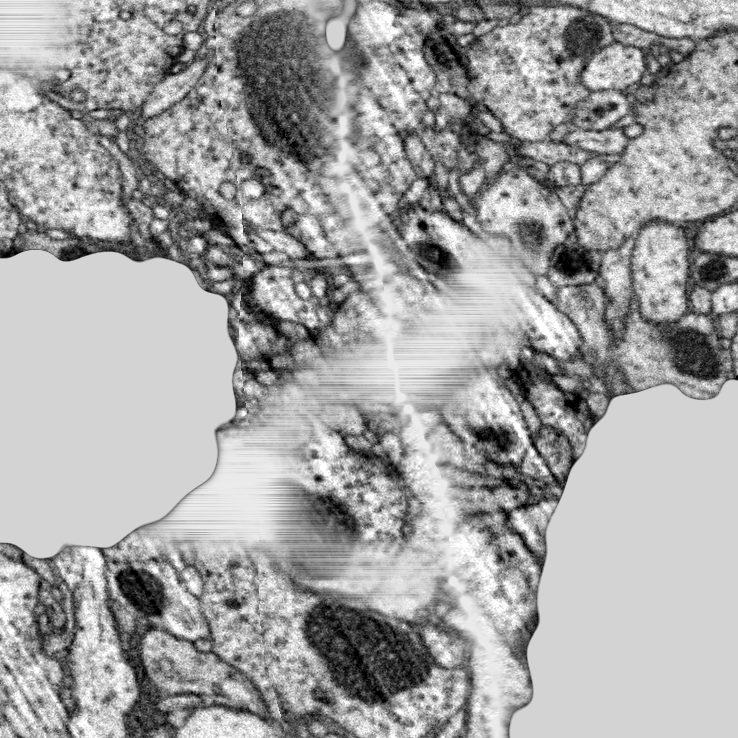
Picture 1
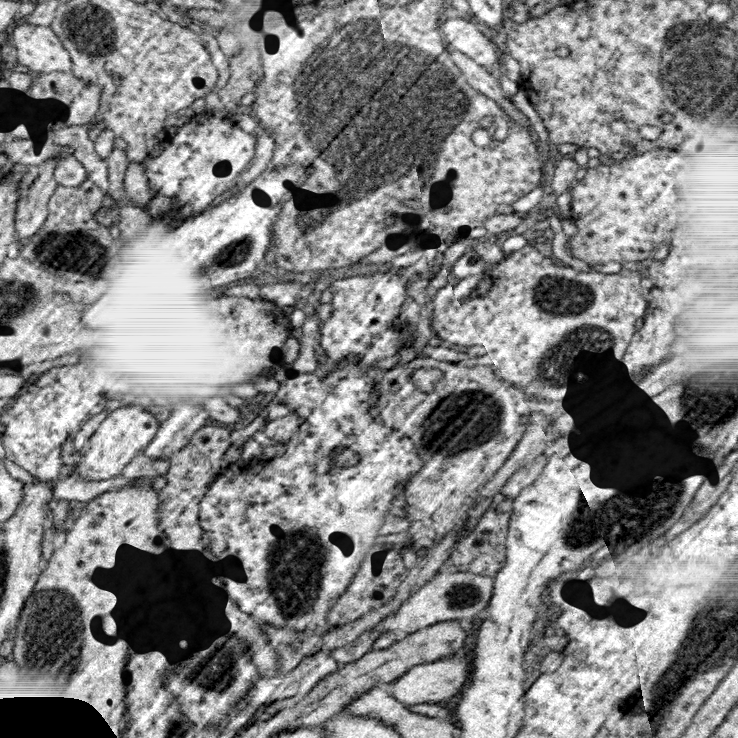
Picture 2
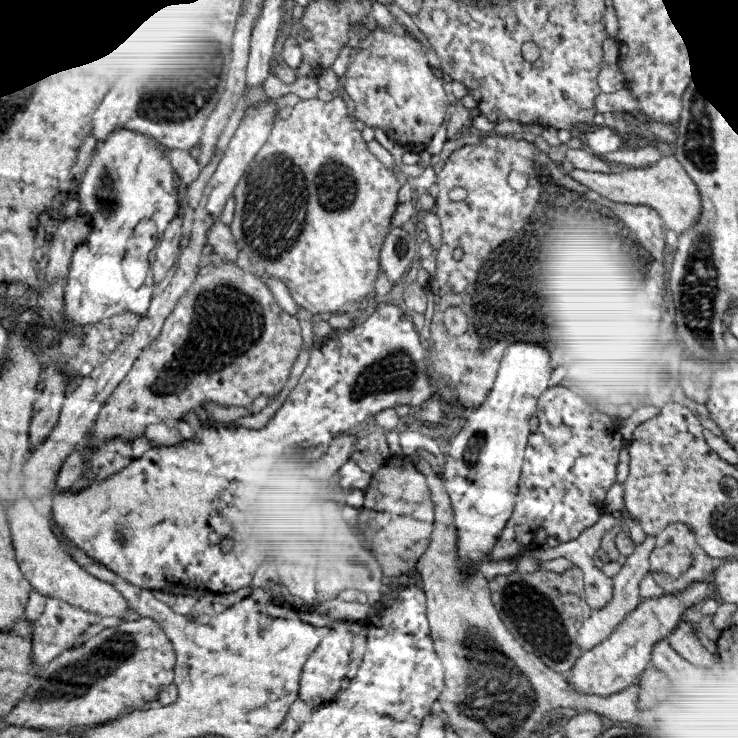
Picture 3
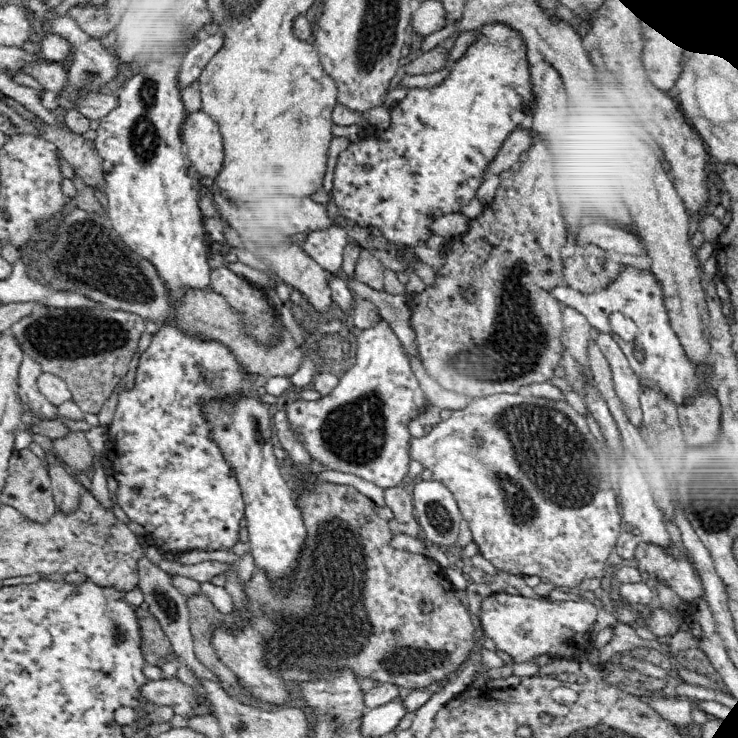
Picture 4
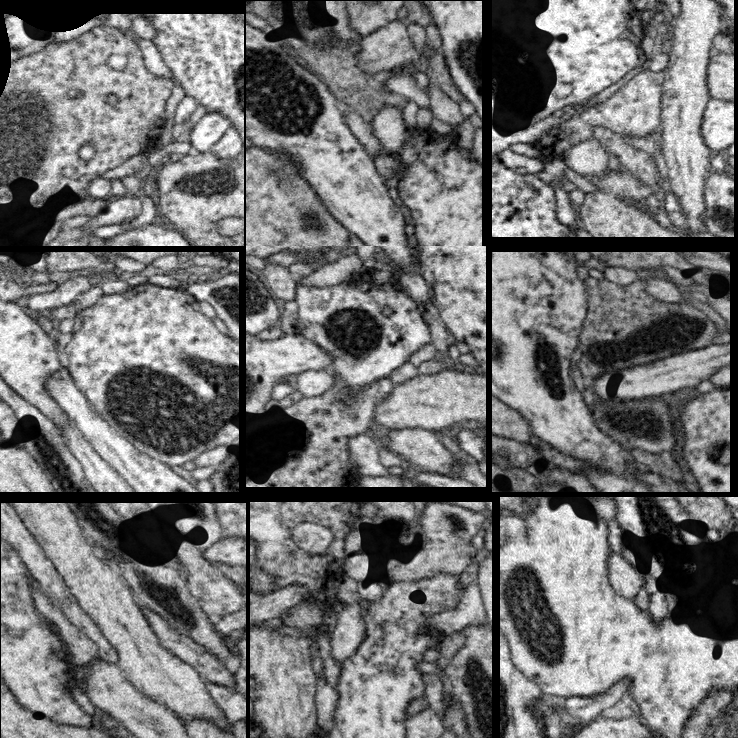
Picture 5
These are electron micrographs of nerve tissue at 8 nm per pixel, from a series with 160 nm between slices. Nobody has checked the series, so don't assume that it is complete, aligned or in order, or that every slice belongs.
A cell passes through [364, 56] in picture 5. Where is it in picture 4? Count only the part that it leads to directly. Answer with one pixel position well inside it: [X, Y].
[187, 700]

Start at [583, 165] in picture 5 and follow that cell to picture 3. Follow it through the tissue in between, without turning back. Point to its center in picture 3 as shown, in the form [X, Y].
[595, 631]

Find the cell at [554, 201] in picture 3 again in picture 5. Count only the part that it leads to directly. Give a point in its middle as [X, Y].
[282, 217]

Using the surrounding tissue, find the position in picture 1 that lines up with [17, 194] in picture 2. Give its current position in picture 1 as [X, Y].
[633, 207]

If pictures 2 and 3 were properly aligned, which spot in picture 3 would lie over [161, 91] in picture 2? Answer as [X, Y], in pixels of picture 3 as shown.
[647, 477]

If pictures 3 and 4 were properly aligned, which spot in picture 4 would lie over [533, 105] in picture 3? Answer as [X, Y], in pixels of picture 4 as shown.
[438, 711]

